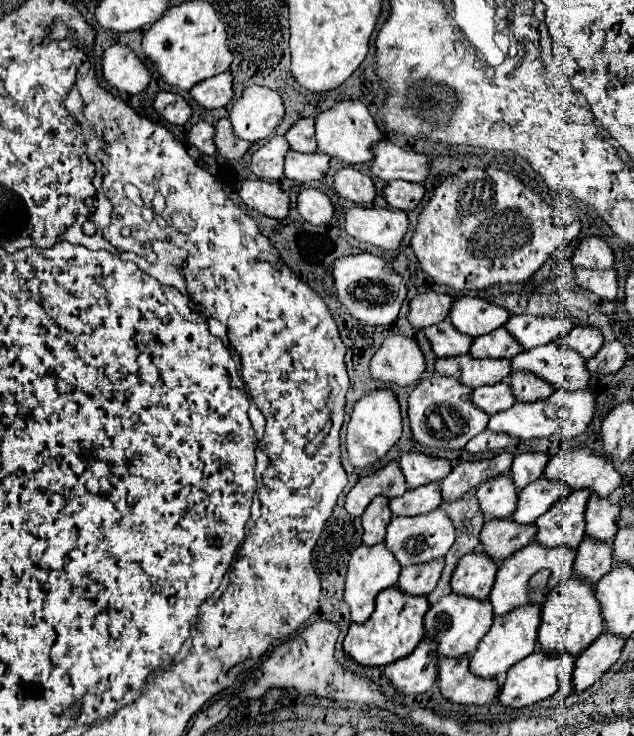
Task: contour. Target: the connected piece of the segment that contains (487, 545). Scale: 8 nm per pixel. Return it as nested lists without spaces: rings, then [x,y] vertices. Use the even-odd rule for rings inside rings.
[[[513,518],[487,520],[481,530],[481,550],[493,560],[515,554],[519,548],[527,546],[537,534],[535,524],[517,524]]]

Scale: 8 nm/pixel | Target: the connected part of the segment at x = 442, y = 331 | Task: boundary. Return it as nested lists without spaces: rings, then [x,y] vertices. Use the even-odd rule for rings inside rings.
[[[443,320],[439,324],[425,328],[423,334],[429,338],[431,348],[437,354],[437,358],[467,354],[471,348],[471,342],[473,342],[471,336],[459,332],[449,320]]]

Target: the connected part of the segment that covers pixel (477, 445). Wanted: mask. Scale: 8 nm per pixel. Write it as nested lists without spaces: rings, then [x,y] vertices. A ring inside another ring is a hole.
[[[485,428],[479,436],[471,438],[465,446],[467,452],[471,454],[491,454],[491,452],[499,452],[507,446],[517,446],[519,438],[515,436],[507,436],[507,434],[497,434],[497,432],[491,432],[489,428]]]

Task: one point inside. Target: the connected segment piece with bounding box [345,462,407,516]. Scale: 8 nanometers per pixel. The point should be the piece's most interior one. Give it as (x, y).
(389, 480)

